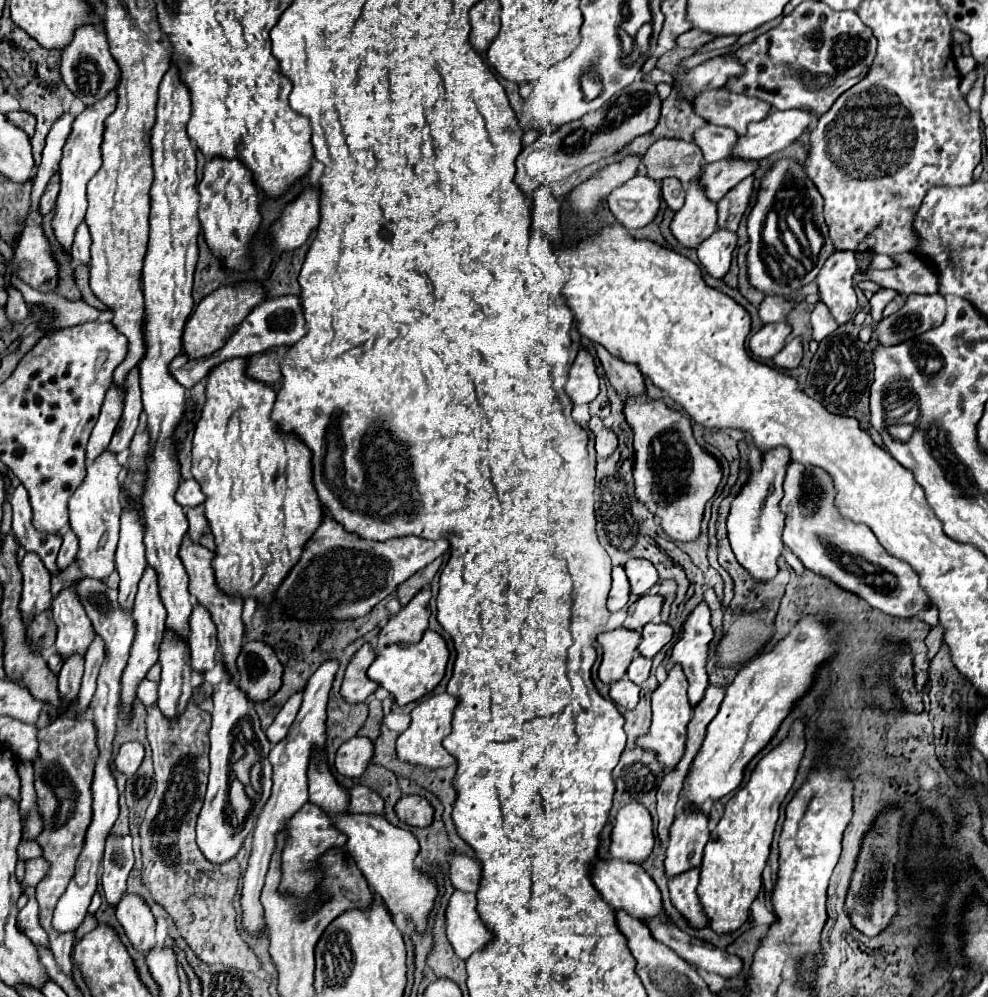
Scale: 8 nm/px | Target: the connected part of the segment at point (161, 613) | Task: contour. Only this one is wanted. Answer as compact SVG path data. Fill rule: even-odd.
M145 569L141 581L139 581L139 591L135 597L135 605L133 605L133 617L135 617L135 643L131 647L131 657L127 661L127 667L123 671L123 679L121 679L121 701L125 711L129 711L133 699L135 699L135 689L139 685L139 681L147 675L147 671L157 663L157 651L159 651L159 643L165 631L165 605L161 605L161 597L157 597L157 573L153 573L153 569Z

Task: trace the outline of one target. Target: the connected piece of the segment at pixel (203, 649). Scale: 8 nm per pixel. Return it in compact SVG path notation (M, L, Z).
M195 605L189 617L189 647L191 647L191 669L207 673L215 667L217 651L217 629L205 607Z

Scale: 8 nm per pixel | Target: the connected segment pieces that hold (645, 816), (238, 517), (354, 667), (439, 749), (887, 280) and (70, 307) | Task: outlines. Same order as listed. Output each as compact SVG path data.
M637 803L619 809L611 833L611 855L641 865L655 847L651 813Z
M235 357L209 371L205 405L193 437L191 473L207 495L205 517L217 543L213 569L219 587L227 593L239 593L241 597L255 597L257 601L269 603L273 601L275 589L297 563L305 541L319 527L321 507L311 475L309 447L305 447L293 431L283 433L279 425L275 425L271 413L277 391L271 385L261 385L261 381L245 377L245 365L249 365L247 357Z
M363 645L349 661L341 685L341 695L347 703L363 703L379 687L367 677L367 669L373 663L373 659L375 659L375 651L369 645Z
M431 695L427 699L423 699L413 711L411 711L411 725L405 733L399 735L397 739L397 755L401 761L411 763L411 765L419 765L419 767L427 767L427 769L443 769L455 763L453 755L443 747L443 739L451 733L451 713L455 709L457 701L447 695Z
M905 253L896 255L894 260L897 263L895 269L887 269L887 271L869 271L869 265L873 261L873 257L865 257L859 261L861 271L865 273L867 279L875 281L881 287L889 287L895 289L899 293L939 293L939 275L935 271L935 267L921 255L913 255L913 253Z
M12 277L10 282L23 293L27 303L39 303L55 315L53 327L71 327L77 323L99 319L99 315L101 315L99 309L95 309L83 301L69 301L57 293L37 293L37 291L29 289L29 285L19 281L17 277Z

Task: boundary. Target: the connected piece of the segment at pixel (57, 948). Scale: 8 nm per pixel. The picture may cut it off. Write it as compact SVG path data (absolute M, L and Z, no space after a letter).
M57 717L51 725L39 729L39 761L35 765L35 789L39 799L39 811L43 815L45 827L41 835L35 839L43 847L43 857L51 863L49 873L37 885L37 903L41 927L49 936L49 949L55 955L57 965L69 977L73 977L71 965L71 947L75 941L75 931L60 933L53 929L53 909L61 893L65 893L69 881L75 873L75 861L81 853L81 845L85 845L85 829L93 817L93 763L97 761L97 729L93 729L93 721L79 717Z

